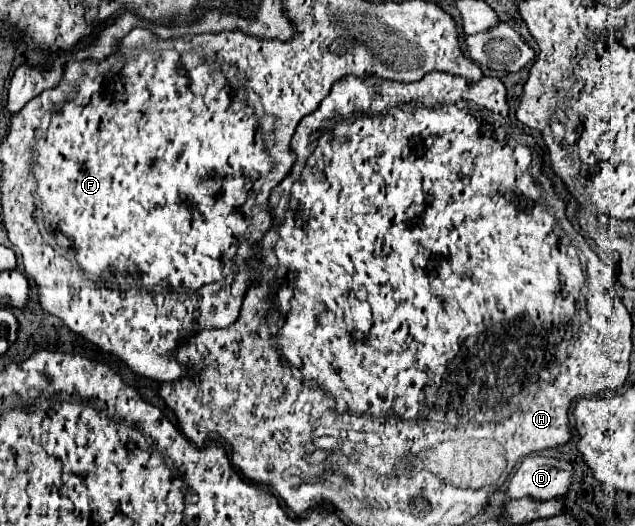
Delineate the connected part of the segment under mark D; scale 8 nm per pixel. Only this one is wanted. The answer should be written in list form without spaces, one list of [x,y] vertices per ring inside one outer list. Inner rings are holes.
[[[525,457],[515,471],[505,497],[521,499],[529,497],[533,501],[547,501],[567,493],[571,485],[573,465],[563,459],[553,457]]]

